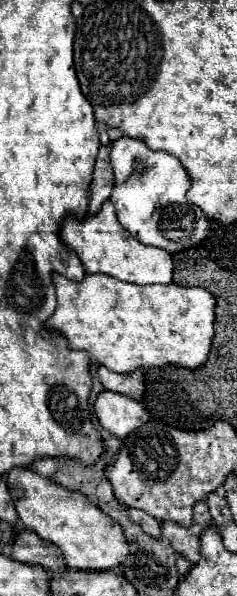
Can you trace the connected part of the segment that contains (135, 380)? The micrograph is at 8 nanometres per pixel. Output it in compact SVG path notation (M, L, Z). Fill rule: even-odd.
M98 366L98 378L106 390L120 392L134 400L140 400L144 394L144 376L142 370L134 370L132 374L116 374L104 366Z

